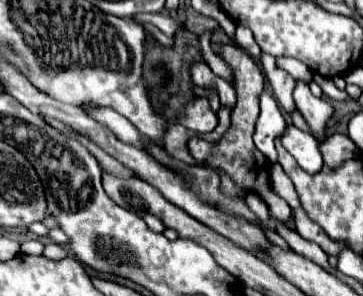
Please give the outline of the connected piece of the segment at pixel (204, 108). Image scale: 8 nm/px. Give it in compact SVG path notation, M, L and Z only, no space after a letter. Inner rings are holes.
M198 97L194 103L188 103L186 109L178 115L178 121L194 133L208 133L218 125L218 117L206 97Z

